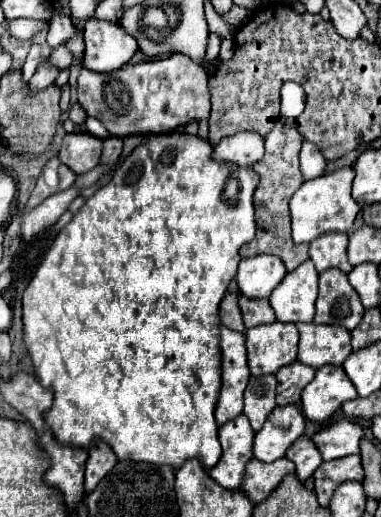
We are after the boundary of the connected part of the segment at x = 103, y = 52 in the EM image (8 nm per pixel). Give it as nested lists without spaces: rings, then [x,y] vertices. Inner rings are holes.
[[[90,19],[84,27],[84,69],[94,73],[112,73],[136,53],[134,37],[126,35],[118,23]]]

